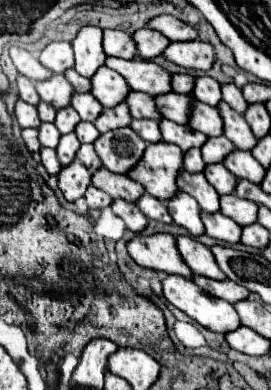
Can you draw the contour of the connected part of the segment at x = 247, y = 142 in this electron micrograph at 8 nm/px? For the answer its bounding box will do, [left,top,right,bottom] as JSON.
[217,100,255,150]

